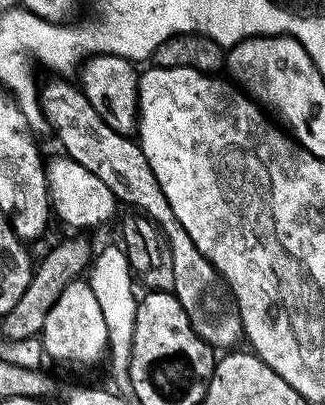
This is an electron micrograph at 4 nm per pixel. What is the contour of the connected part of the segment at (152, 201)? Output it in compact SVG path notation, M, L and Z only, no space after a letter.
M53 77L49 83L42 84L40 88L39 101L41 104L41 113L44 122L48 123L48 125L55 131L57 131L57 137L62 145L61 149L64 151L69 158L76 161L77 164L82 165L85 169L94 173L95 177L98 177L99 181L102 181L103 185L106 185L107 189L111 190L111 193L115 198L118 199L120 204L125 205L125 203L133 206L130 208L139 210L142 214L145 214L156 226L160 229L160 232L166 235L169 238L169 247L167 246L167 255L169 264L173 266L173 272L175 273L175 285L173 286L173 296L179 301L179 305L183 305L183 313L187 313L187 321L191 321L191 329L195 329L195 333L198 335L200 339L204 341L204 343L208 343L210 347L214 349L220 349L220 347L225 347L221 349L233 349L238 346L237 342L242 342L243 332L241 330L241 318L239 317L239 308L237 307L237 303L233 300L233 294L229 291L229 286L225 283L224 277L214 269L211 265L211 261L207 261L207 257L203 257L203 253L199 253L199 249L195 249L195 241L191 241L191 237L187 237L187 229L183 229L183 225L179 225L179 221L175 218L175 213L171 210L171 205L167 203L167 199L165 198L163 191L159 188L159 183L155 178L155 173L151 172L151 167L147 163L147 159L143 156L143 151L140 147L140 144L134 138L130 136L121 135L115 130L111 129L109 125L101 117L99 117L99 113L96 113L95 109L92 109L90 102L87 101L86 95L82 93L80 88L73 82L73 84L69 83L70 80L61 78L61 77Z

